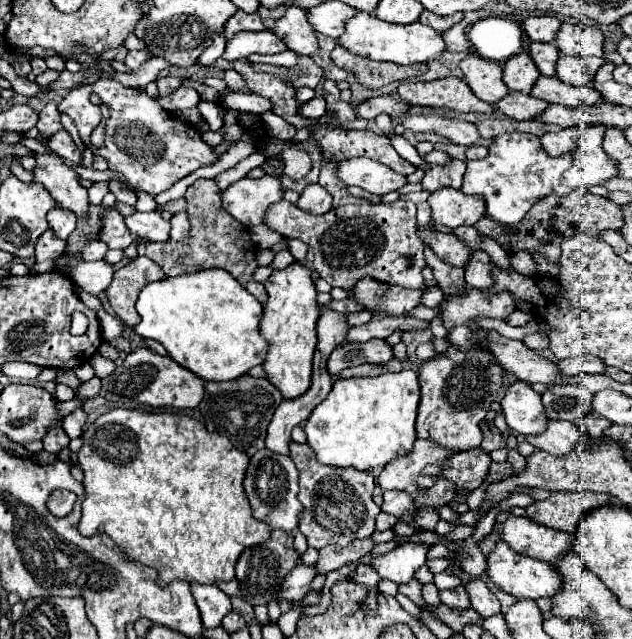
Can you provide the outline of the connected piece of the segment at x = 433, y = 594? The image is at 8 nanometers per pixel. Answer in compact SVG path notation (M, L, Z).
M429 583L429 585L423 585L423 599L427 605L441 605L441 599L439 599L439 589L435 587L435 583Z

